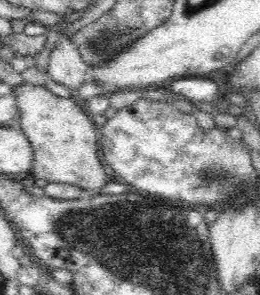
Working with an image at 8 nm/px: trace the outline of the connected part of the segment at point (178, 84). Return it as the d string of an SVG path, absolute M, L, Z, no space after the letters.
M179 77L168 83L167 86L172 89L176 95L184 95L190 102L211 103L217 102L222 95L216 82L208 77Z

